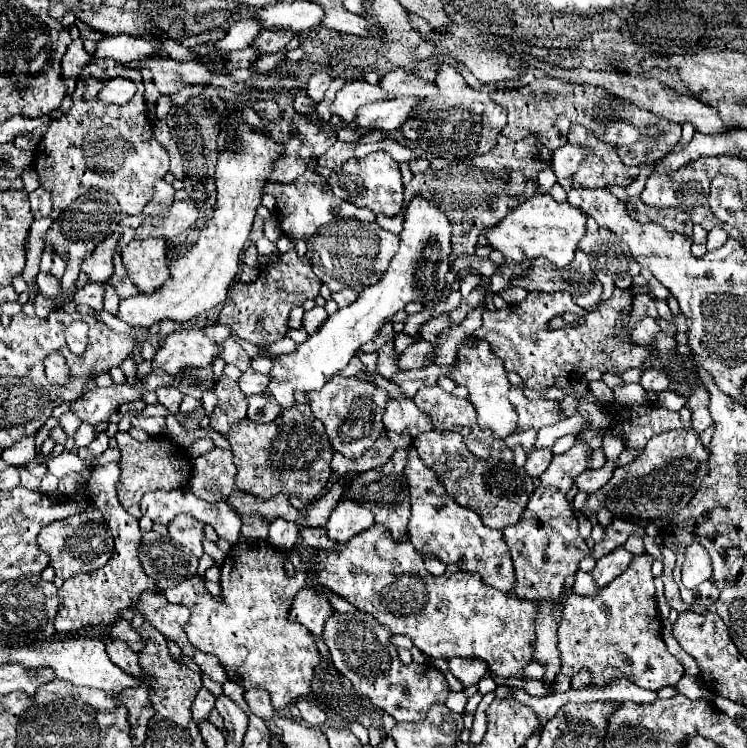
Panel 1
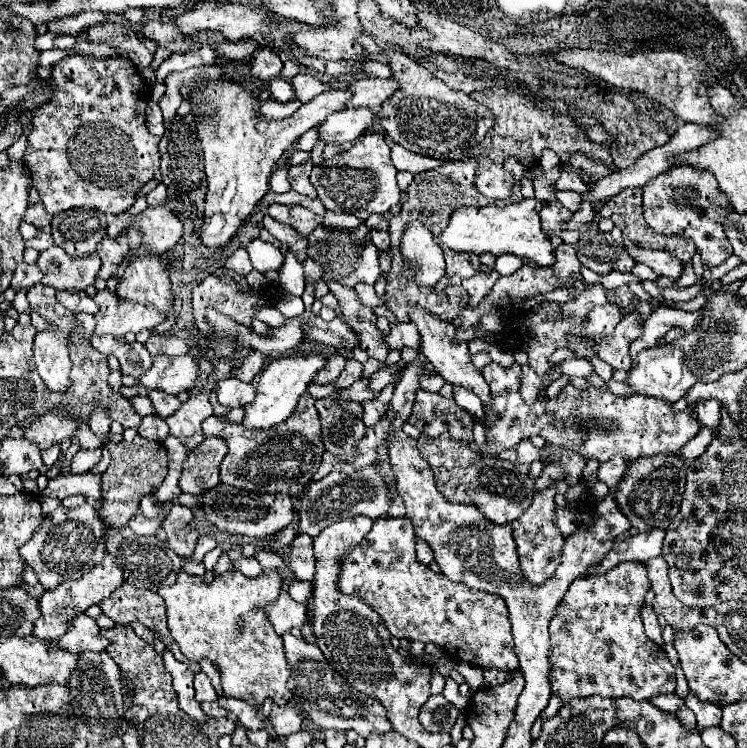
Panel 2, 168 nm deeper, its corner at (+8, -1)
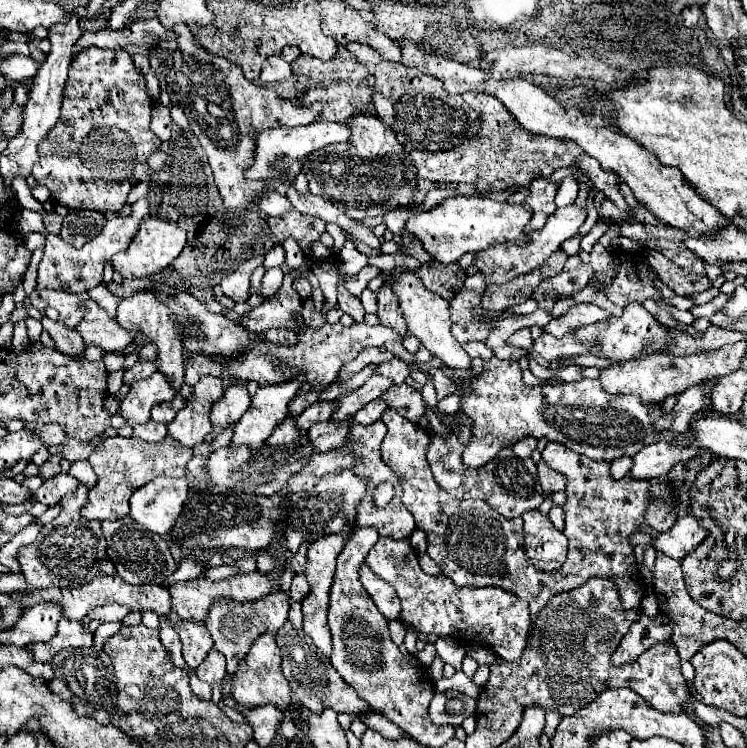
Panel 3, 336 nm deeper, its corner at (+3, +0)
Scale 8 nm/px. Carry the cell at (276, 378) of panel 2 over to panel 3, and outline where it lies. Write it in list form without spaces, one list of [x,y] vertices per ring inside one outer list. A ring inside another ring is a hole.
[[[299,372],[293,380],[261,386],[251,398],[251,408],[237,422],[231,446],[245,444],[251,448],[259,448],[265,438],[269,438],[269,434],[277,428],[277,424],[289,414],[287,406],[295,398],[301,384],[303,372]]]

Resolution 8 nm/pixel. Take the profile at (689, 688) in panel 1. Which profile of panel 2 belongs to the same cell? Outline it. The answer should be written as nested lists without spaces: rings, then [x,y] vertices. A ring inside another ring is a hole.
[[[692,693],[684,701],[686,701],[686,707],[692,709],[694,715],[696,715],[696,727],[698,727],[698,731],[702,731],[706,727],[720,725],[720,717],[722,717],[722,709],[720,707],[716,707],[714,703],[702,703]]]

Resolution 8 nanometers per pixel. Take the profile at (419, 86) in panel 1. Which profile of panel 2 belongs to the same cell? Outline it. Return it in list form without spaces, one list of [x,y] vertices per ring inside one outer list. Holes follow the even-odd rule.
[[[364,77],[350,81],[346,89],[352,93],[352,99],[346,103],[346,107],[380,107],[380,103],[384,103],[396,91],[396,81]]]

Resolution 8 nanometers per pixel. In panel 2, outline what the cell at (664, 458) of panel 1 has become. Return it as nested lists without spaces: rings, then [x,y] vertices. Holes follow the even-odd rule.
[[[656,455],[656,457],[640,457],[628,465],[628,471],[618,485],[616,501],[622,513],[630,519],[632,527],[638,531],[652,529],[668,529],[674,515],[680,511],[686,463],[678,455]]]

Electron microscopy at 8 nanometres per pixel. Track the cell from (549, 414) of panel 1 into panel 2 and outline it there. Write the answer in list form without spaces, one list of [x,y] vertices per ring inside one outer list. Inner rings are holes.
[[[490,363],[480,369],[482,377],[490,385],[492,405],[484,405],[486,443],[480,447],[482,455],[498,455],[504,449],[516,447],[522,439],[540,435],[548,445],[564,445],[580,453],[584,459],[608,461],[612,455],[624,459],[638,459],[642,455],[672,455],[678,453],[702,427],[694,419],[692,411],[674,411],[664,399],[644,395],[614,395],[604,387],[576,389],[566,385],[560,395],[546,399],[540,397],[528,405],[520,395],[520,365],[500,367]]]

